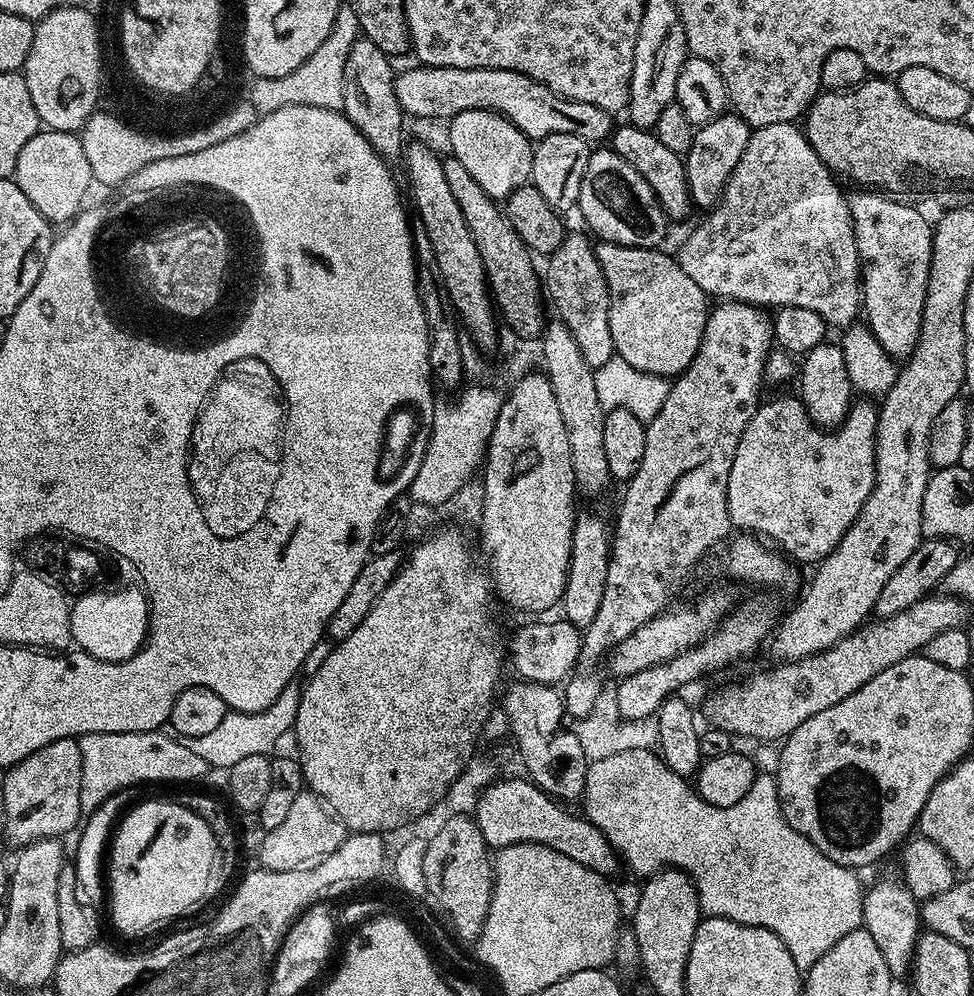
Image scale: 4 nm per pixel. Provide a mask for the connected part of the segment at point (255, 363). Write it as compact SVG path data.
M242 358L238 362L230 362L230 366L225 370L223 376L217 380L212 391L207 393L204 407L201 408L200 416L196 419L196 429L192 432L192 443L190 445L190 455L188 458L188 481L192 484L192 492L196 496L196 501L200 503L204 521L210 526L210 530L215 536L221 536L223 540L240 536L243 532L250 531L250 529L264 517L264 511L268 508L268 503L272 497L272 491L280 477L278 449L282 444L282 429L285 415L286 405L282 399L280 384L272 373L272 365L262 362L260 358Z

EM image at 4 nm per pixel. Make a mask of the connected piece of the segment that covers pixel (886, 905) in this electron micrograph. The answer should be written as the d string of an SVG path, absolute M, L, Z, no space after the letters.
M884 876L872 889L864 892L863 927L874 938L878 950L882 950L882 958L886 958L886 966L890 966L890 974L894 978L907 977L913 966L916 943L922 933L920 919L921 901L910 894L903 879Z

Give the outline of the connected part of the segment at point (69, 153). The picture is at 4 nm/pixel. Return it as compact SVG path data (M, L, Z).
M37 132L26 146L22 146L22 154L18 154L14 179L18 190L30 198L34 210L53 226L64 226L75 220L85 207L88 191L94 188L90 161L86 159L86 150L82 150L82 142L75 132Z

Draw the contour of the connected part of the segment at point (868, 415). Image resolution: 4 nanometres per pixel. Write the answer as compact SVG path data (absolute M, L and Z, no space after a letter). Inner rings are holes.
M799 399L761 403L746 430L742 430L742 438L738 442L738 450L734 450L734 462L730 466L728 513L733 529L771 542L793 561L825 560L834 546L838 546L846 530L850 530L866 498L870 498L870 490L874 490L878 408L875 403L864 403L868 404L853 403L844 423L831 430L818 427L808 417Z

